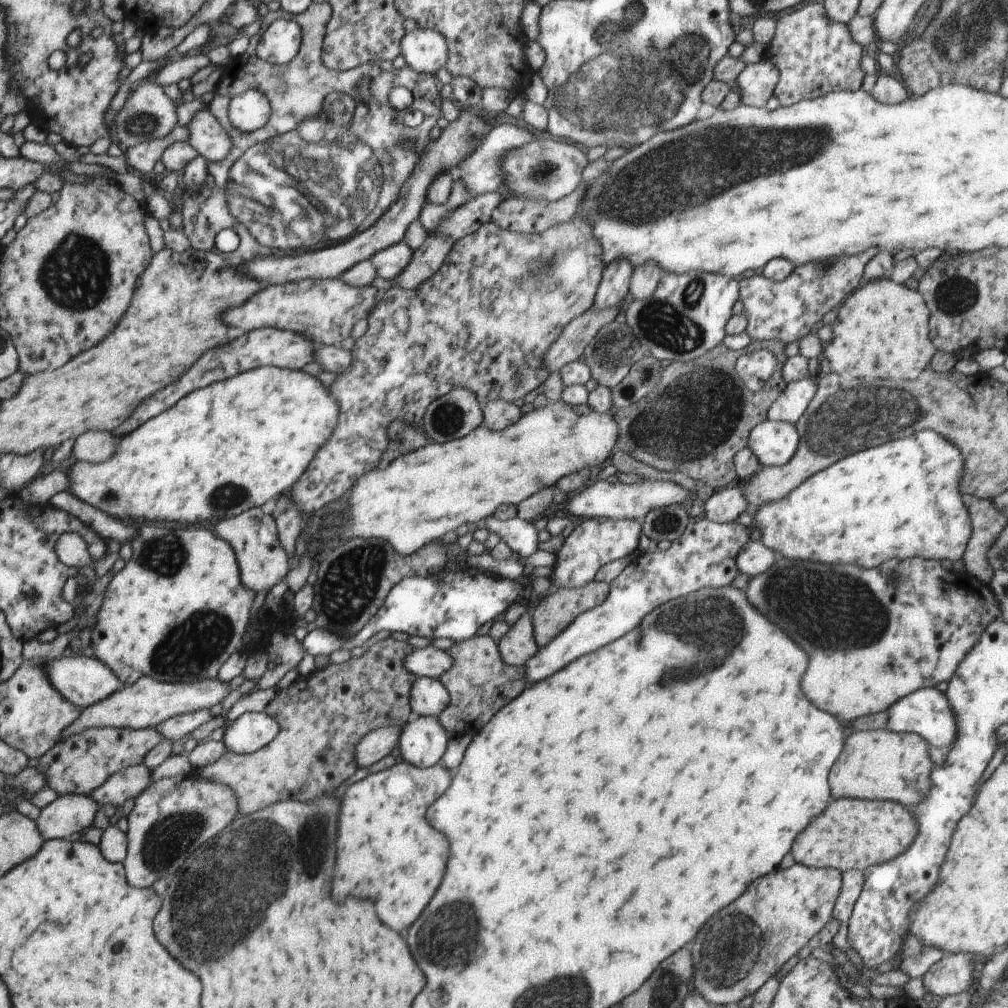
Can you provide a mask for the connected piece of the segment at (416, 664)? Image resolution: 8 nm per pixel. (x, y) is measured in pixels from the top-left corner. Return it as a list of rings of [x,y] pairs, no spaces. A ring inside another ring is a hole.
[[[429,645],[414,649],[404,661],[404,666],[417,677],[439,679],[452,666],[452,658],[445,651]]]

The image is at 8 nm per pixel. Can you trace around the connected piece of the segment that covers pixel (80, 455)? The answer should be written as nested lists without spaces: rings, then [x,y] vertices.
[[[88,432],[84,438],[76,438],[76,446],[72,448],[72,458],[76,461],[101,463],[117,451],[118,440],[111,432]]]

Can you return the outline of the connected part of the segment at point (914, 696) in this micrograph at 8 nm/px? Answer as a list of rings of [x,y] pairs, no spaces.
[[[923,688],[909,694],[907,697],[896,701],[888,710],[889,721],[887,722],[888,730],[897,733],[916,733],[930,746],[939,749],[948,749],[954,746],[957,741],[957,720],[955,712],[950,706],[945,692],[932,688]]]

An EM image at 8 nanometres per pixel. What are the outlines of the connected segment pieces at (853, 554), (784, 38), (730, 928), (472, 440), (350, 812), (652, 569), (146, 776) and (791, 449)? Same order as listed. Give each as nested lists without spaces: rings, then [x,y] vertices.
[[[922,429],[921,431],[911,433],[907,437],[892,439],[875,447],[865,448],[863,451],[845,455],[844,458],[813,474],[808,480],[797,486],[786,498],[778,502],[762,505],[757,510],[752,510],[757,522],[754,527],[761,530],[761,541],[768,548],[771,548],[778,556],[792,560],[818,560],[818,562],[826,562],[826,564],[856,564],[856,566],[862,566],[862,568],[880,566],[880,564],[884,564],[890,558],[904,560],[920,557],[936,559],[937,561],[946,558],[946,560],[952,560],[954,563],[962,558],[967,542],[970,540],[973,527],[971,514],[968,512],[967,506],[963,504],[963,495],[959,489],[959,484],[963,480],[964,474],[965,458],[962,457],[960,449],[952,441],[942,437],[935,430]]]
[[[809,3],[791,14],[776,17],[775,35],[769,43],[771,61],[778,67],[779,81],[773,95],[782,107],[829,92],[861,88],[865,73],[860,69],[862,45],[851,35],[847,23],[832,20],[822,3]]]
[[[795,863],[752,882],[736,902],[716,912],[696,936],[691,952],[691,987],[712,1006],[735,1007],[742,998],[754,994],[771,976],[789,967],[798,950],[811,944],[813,936],[833,918],[841,878],[841,872],[832,867],[817,869]]]
[[[562,400],[550,401],[546,406],[522,415],[518,422],[501,431],[490,430],[482,424],[460,440],[430,444],[412,454],[396,458],[386,468],[386,472],[372,470],[364,474],[355,482],[350,498],[350,502],[354,502],[354,522],[346,528],[336,526],[336,530],[322,534],[322,538],[336,534],[350,538],[382,538],[388,540],[402,556],[410,556],[428,543],[438,541],[446,532],[460,528],[462,524],[472,528],[480,526],[500,505],[519,505],[534,492],[548,486],[552,488],[561,478],[572,473],[594,466],[603,467],[615,452],[618,437],[619,426],[611,413],[598,412],[588,404],[569,405]]]
[[[403,761],[346,789],[338,818],[332,882],[336,902],[346,896],[374,900],[380,920],[396,932],[408,928],[422,914],[442,882],[450,854],[448,838],[430,826],[426,813],[452,779],[442,762],[420,768]]]
[[[706,518],[692,522],[667,550],[642,553],[609,583],[607,599],[579,614],[556,638],[524,664],[527,682],[544,680],[573,660],[591,653],[635,629],[643,618],[668,600],[710,587],[728,586],[738,576],[736,557],[750,541],[751,528],[738,521],[715,523]]]
[[[143,762],[111,774],[94,793],[88,795],[97,803],[113,804],[119,809],[129,798],[133,800],[151,783],[151,772]]]
[[[766,420],[750,431],[748,447],[763,466],[779,467],[794,456],[800,437],[793,424]]]

